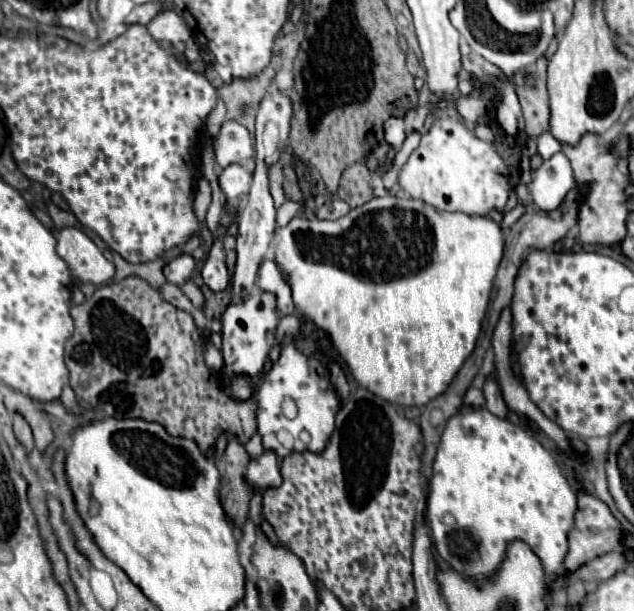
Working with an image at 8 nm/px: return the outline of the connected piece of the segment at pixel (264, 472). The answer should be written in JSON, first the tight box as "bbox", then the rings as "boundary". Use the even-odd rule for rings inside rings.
{"bbox":[246,451,280,489],"boundary":[[[264,451],[260,457],[250,459],[246,481],[258,489],[280,485],[280,463],[274,451]]]}

